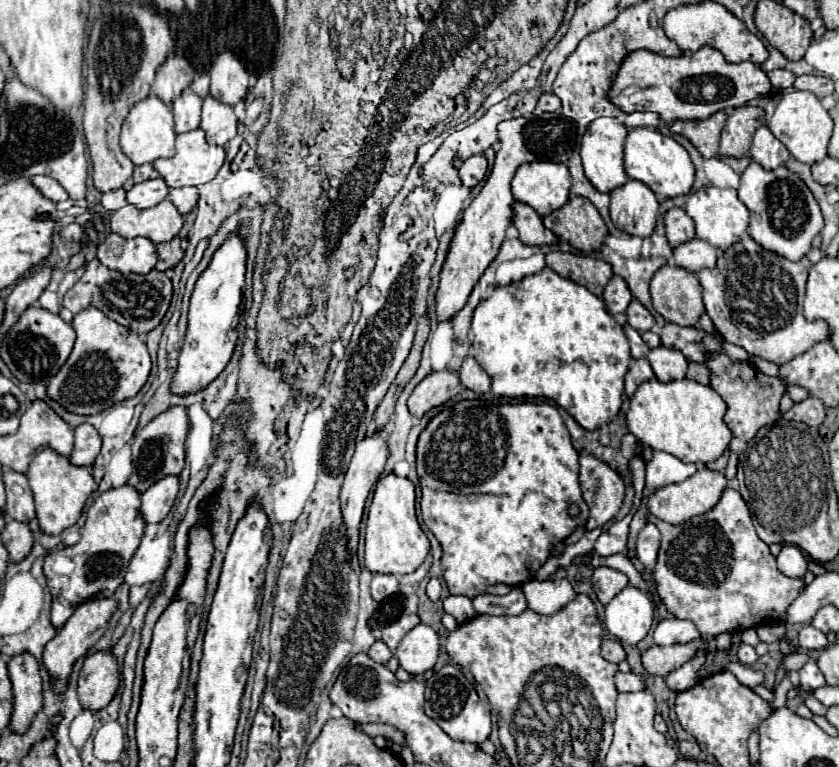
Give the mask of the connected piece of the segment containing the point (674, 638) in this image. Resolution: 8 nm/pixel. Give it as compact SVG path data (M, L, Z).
M670 618L658 622L654 628L654 642L658 646L670 646L670 644L686 644L690 640L700 638L700 632L690 620L680 620L680 618Z

